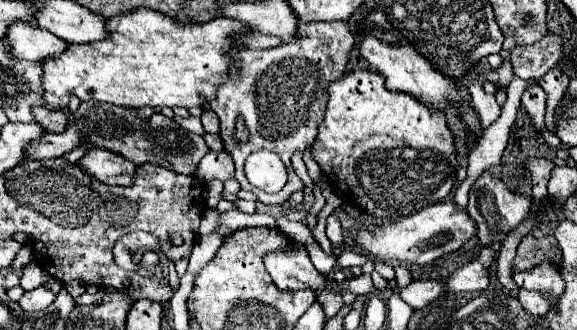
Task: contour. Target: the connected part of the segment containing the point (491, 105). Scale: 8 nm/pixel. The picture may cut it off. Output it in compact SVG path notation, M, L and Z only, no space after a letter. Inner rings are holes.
M471 84L469 86L469 94L471 94L471 104L473 104L473 108L479 114L481 126L483 128L491 126L499 118L499 114L501 114L501 106L497 104L495 96L493 94L485 94L481 84Z

